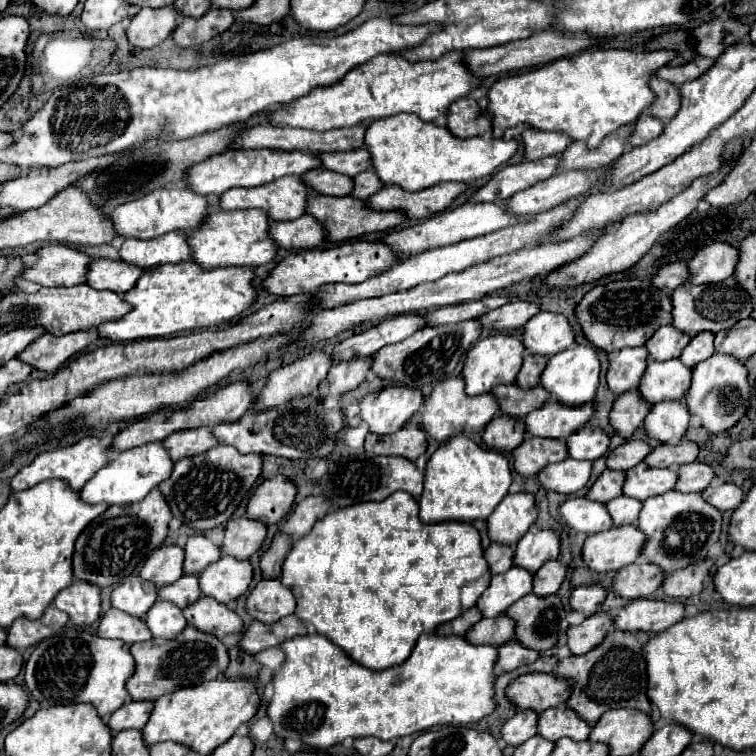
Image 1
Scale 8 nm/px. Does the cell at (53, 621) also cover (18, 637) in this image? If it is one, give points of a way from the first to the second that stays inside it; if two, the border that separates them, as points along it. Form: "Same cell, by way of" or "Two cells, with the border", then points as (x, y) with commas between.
Same cell, by way of (47, 631), (26, 640)

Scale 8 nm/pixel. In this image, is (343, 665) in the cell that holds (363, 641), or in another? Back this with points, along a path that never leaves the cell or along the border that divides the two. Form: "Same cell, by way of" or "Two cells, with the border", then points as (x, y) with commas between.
Two cells, with the border (316, 633), (332, 640), (337, 646), (345, 650), (357, 664), (361, 664), (361, 666), (371, 670), (386, 670), (402, 664), (411, 655), (418, 639)

